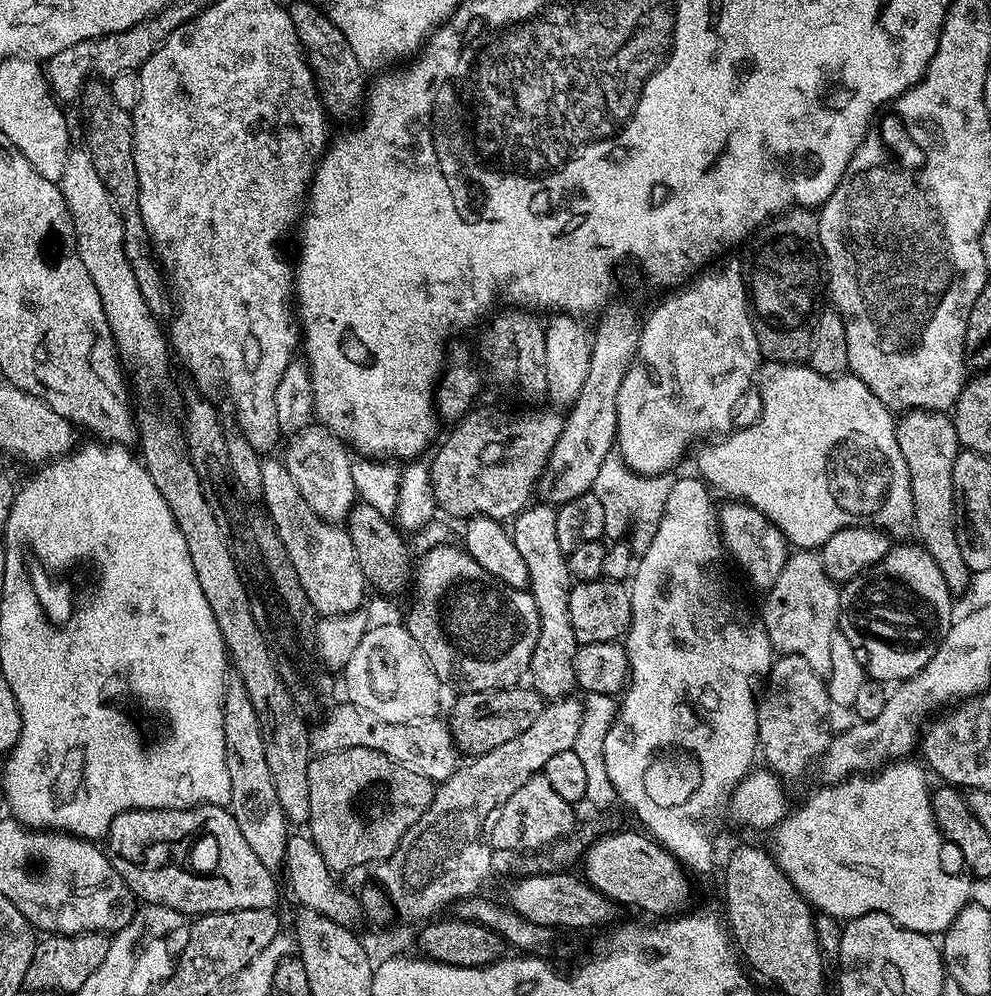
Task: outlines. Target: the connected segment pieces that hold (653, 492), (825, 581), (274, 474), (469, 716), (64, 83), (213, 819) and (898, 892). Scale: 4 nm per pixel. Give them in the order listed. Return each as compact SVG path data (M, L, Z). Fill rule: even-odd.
M617 451L608 452L592 483L592 492L597 495L598 502L605 511L604 536L612 540L621 539L623 537L621 535L629 528L630 522L634 521L631 539L629 538L630 546L635 553L644 552L653 541L658 522L661 521L662 511L666 508L667 496L673 490L677 479L677 475L672 472L640 476L626 467L625 460Z
M793 551L765 596L762 623L773 649L786 656L806 658L810 670L828 677L830 638L834 638L840 622L840 588L826 574L819 551Z
M264 458L260 462L262 504L286 550L292 571L296 573L302 590L306 590L306 598L310 598L312 609L321 617L345 616L361 611L365 607L366 581L347 527L330 524L310 510L306 498L302 498L302 490L298 490L294 478L290 478L290 470L286 470L283 459L268 459L272 458Z
M513 686L511 688L495 688L489 692L464 692L456 700L452 708L452 717L447 717L448 729L452 732L452 740L463 752L479 754L489 752L502 742L510 742L538 718L546 701L535 688L531 686Z
M173 2L169 8L163 8L151 20L136 24L128 32L115 32L109 36L101 36L99 40L78 42L58 54L54 54L46 62L46 79L49 89L57 101L81 99L84 84L95 74L99 79L111 82L116 76L139 70L152 57L152 52L184 21L191 20L198 11L197 5Z
M198 804L195 808L135 808L118 814L108 827L106 855L118 870L118 874L132 891L133 897L149 904L170 906L188 918L199 918L207 912L229 912L230 910L275 909L280 888L276 885L274 872L262 864L254 854L238 822L227 807L218 804ZM204 839L212 840L216 847L216 869L213 872L192 873L192 847Z
M901 758L873 771L871 774L853 774L846 780L829 783L824 786L828 788L818 789L801 808L796 808L793 812L791 809L784 819L776 825L774 829L776 837L772 840L773 846L776 847L774 849L776 864L788 875L792 885L799 890L800 895L812 905L817 913L825 916L835 916L837 921L847 922L858 918L862 914L885 912L894 922L898 922L900 926L908 930L925 934L943 934L954 922L954 918L958 918L958 914L970 902L971 896L968 895L971 894L972 888L968 885L969 877L967 875L964 875L965 877L955 876L954 873L947 872L944 869L944 848L946 849L946 844L934 818L932 792L930 787L928 788L927 778L924 777L925 769L919 763L917 764L912 761L912 758Z

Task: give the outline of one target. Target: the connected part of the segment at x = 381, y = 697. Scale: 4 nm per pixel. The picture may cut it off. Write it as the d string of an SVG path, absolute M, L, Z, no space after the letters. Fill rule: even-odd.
M403 623L369 627L362 642L358 642L358 650L354 650L350 662L342 669L342 676L344 676L344 688L348 691L347 703L370 710L370 714L378 714L382 722L409 724L415 720L433 719L439 713L436 711L440 708L442 681L430 666L426 654L422 654L422 646L418 646L418 642Z

